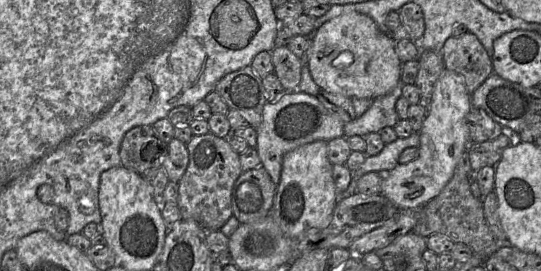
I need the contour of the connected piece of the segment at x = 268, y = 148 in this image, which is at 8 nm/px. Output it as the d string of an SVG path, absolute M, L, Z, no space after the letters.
M298 90L286 91L276 102L264 105L261 124L256 128L256 150L261 165L267 170L272 181L278 185L281 178L283 156L302 145L317 141L329 141L344 136L342 119L328 110L316 96Z

